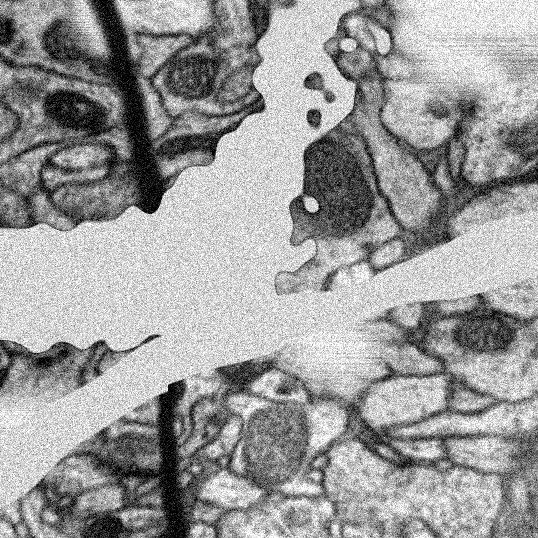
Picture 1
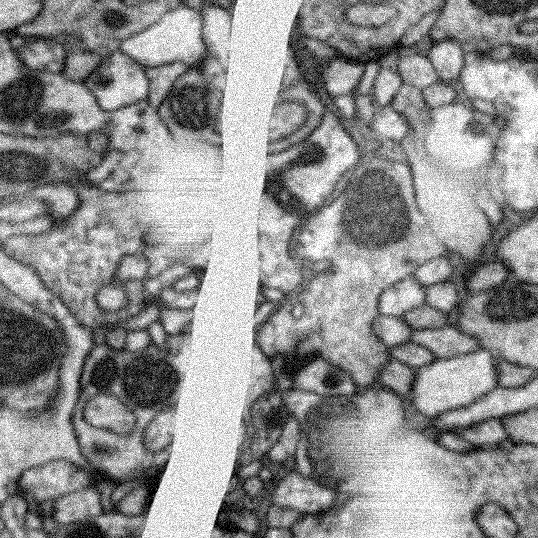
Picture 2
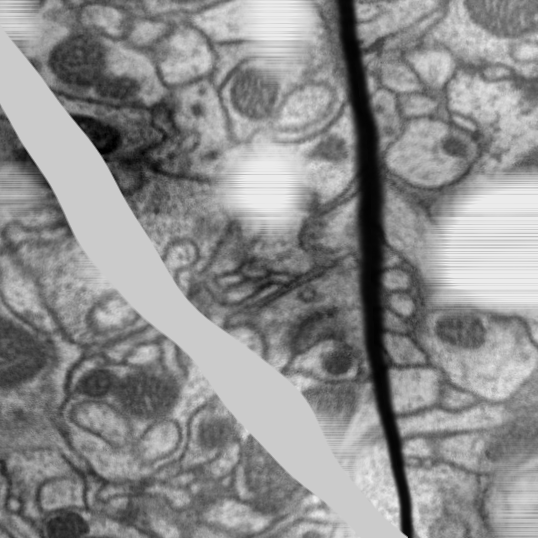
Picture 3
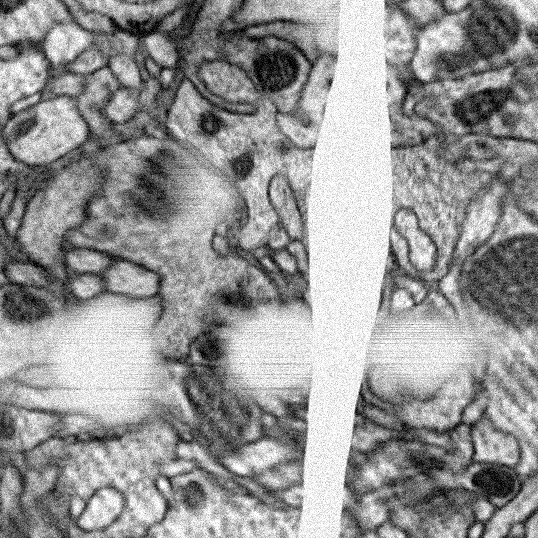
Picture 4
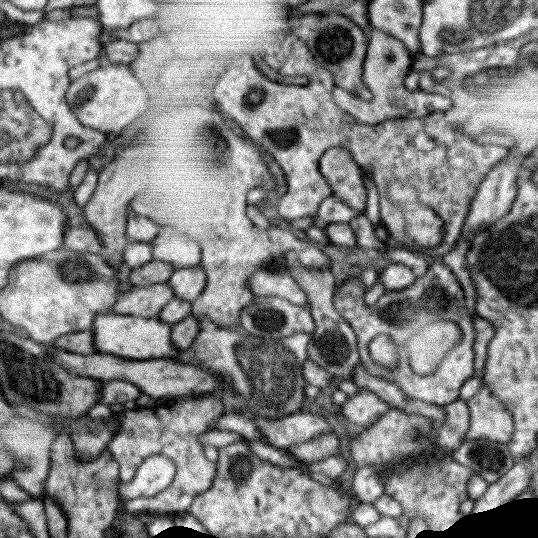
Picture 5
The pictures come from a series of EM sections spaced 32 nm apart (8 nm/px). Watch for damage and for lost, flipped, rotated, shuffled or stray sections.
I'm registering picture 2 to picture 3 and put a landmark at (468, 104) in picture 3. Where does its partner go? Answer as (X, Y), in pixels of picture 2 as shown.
(483, 87)

